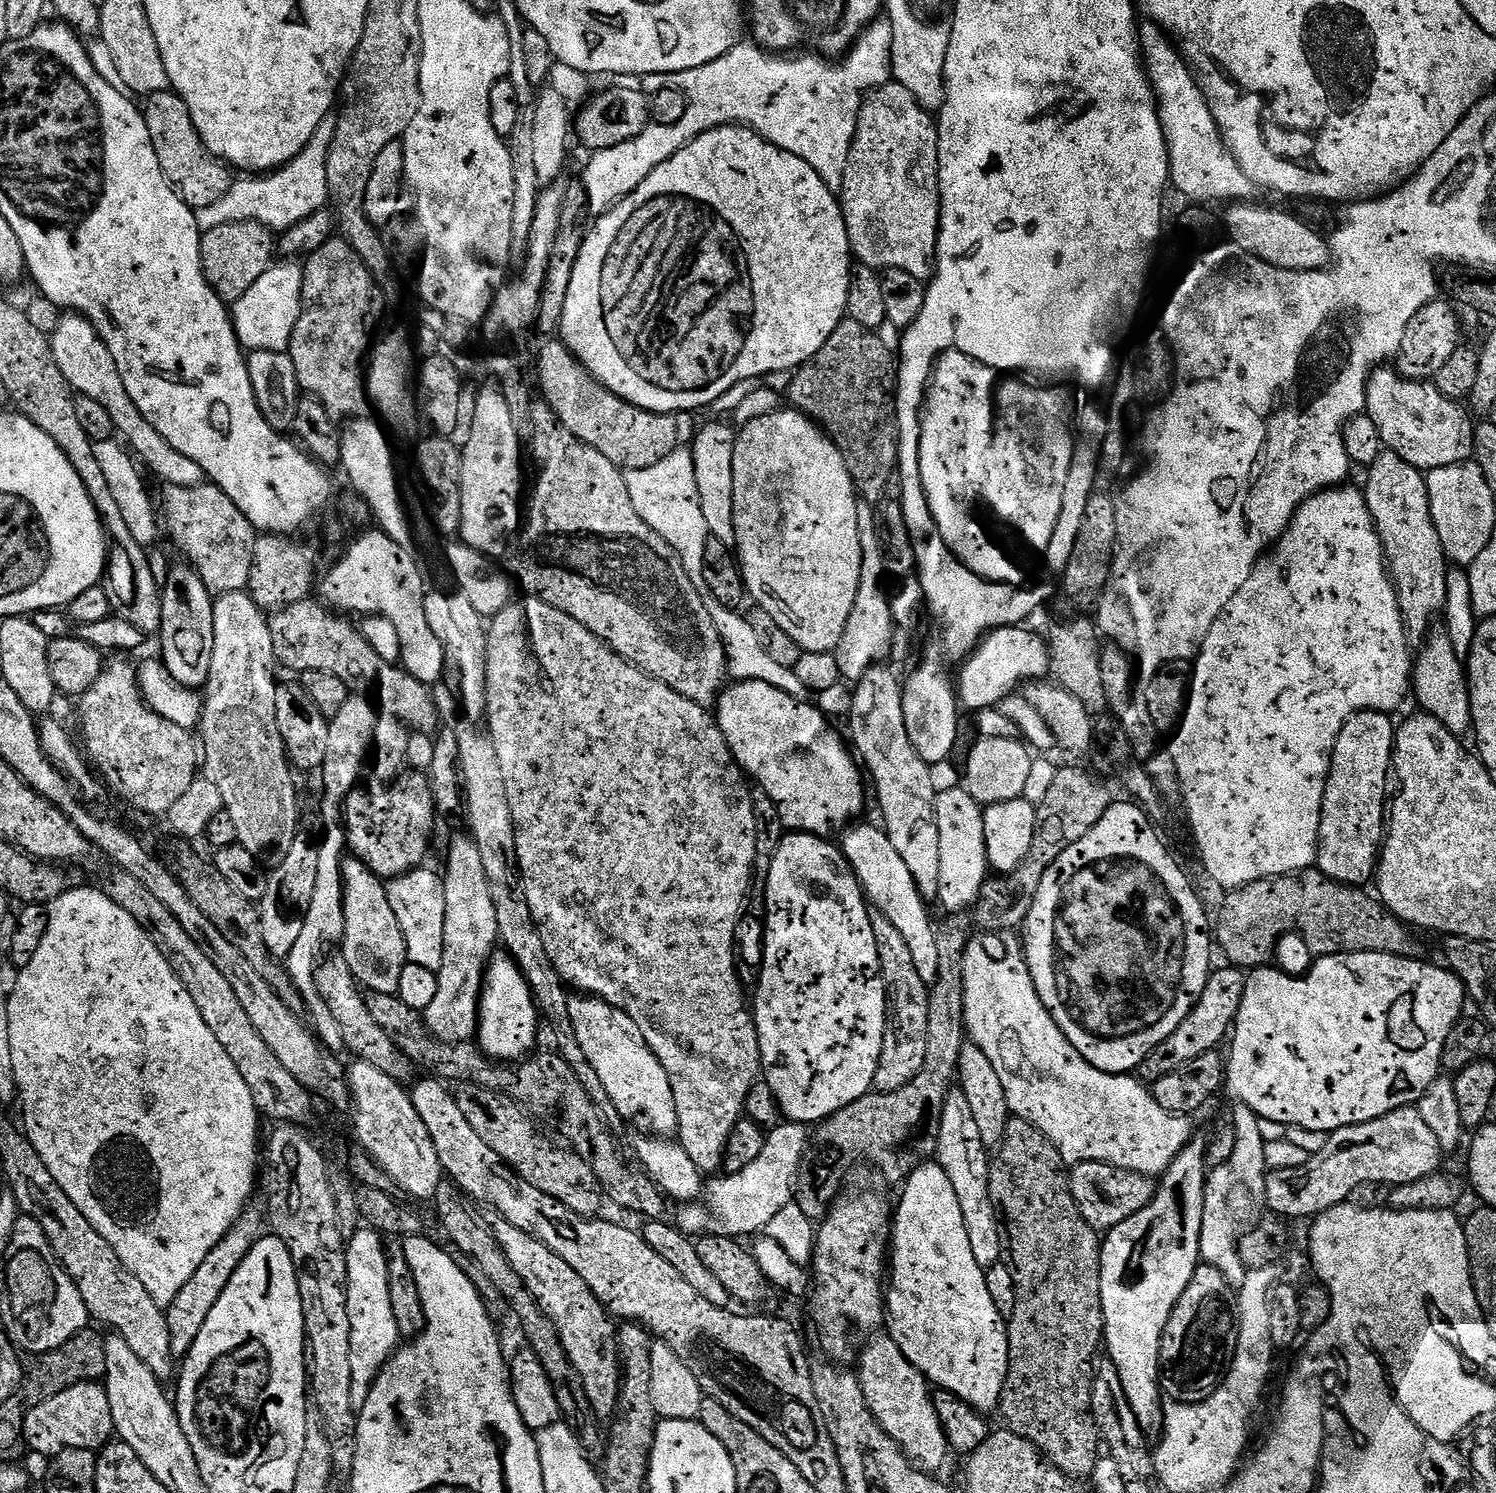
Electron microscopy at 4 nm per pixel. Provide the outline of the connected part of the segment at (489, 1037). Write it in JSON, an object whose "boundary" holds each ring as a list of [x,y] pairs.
{"boundary":[[[497,951],[488,962],[480,994],[478,1032],[481,1037],[484,1035],[482,1047],[485,1056],[497,1062],[523,1061],[537,1047],[536,1035],[540,1032],[540,1024],[542,1025],[542,1016],[528,979],[507,951]]]}

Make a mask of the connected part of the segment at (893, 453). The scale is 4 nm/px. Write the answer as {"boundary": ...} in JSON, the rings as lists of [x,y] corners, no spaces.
{"boundary":[[[843,319],[840,325],[826,338],[826,346],[795,369],[794,382],[786,393],[792,399],[791,407],[815,420],[838,446],[850,470],[850,478],[856,487],[856,495],[865,504],[877,505],[885,499],[888,487],[893,487],[898,462],[898,414],[896,413],[896,365],[897,357],[884,345],[879,331],[858,326],[858,322]]]}

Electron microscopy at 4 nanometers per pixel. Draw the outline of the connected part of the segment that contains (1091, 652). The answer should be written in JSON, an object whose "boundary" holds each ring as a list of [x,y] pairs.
{"boundary":[[[1080,614],[1077,620],[1064,620],[1046,632],[1048,650],[1052,653],[1051,675],[1058,678],[1060,687],[1065,688],[1086,710],[1093,714],[1104,714],[1109,711],[1106,702],[1106,689],[1102,683],[1102,633],[1095,619]]]}

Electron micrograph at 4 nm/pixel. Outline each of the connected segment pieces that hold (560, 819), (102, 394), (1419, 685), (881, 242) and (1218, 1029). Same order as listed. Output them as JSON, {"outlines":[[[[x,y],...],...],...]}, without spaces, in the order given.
{"outlines":[[[[539,598],[517,599],[507,604],[498,615],[491,617],[487,625],[488,630],[488,711],[486,713],[486,731],[492,737],[494,750],[498,750],[498,762],[502,765],[502,778],[506,778],[506,794],[510,798],[510,814],[514,818],[516,827],[516,853],[520,863],[520,878],[524,882],[526,890],[526,902],[530,902],[530,914],[534,914],[534,922],[538,926],[538,934],[542,934],[542,943],[546,946],[546,954],[550,954],[550,962],[558,970],[565,985],[571,986],[577,993],[591,994],[600,997],[601,1000],[610,1002],[618,1010],[630,1014],[634,1022],[638,1022],[638,1030],[642,1030],[642,1038],[654,1050],[658,1062],[666,1070],[666,1074],[672,1083],[674,1090],[674,1106],[678,1110],[678,1143],[690,1154],[690,1162],[701,1174],[716,1174],[721,1171],[724,1163],[724,1151],[726,1142],[734,1130],[734,1126],[742,1119],[746,1112],[748,1095],[750,1090],[762,1076],[762,1057],[760,1055],[760,1043],[758,1042],[758,1030],[753,1013],[744,1005],[744,988],[738,971],[738,945],[736,942],[736,930],[741,927],[740,911],[744,908],[744,899],[748,896],[748,887],[752,884],[752,876],[756,872],[756,819],[754,818],[754,806],[752,805],[752,788],[749,777],[743,768],[732,757],[730,746],[722,734],[722,730],[716,725],[716,717],[711,711],[695,704],[690,698],[678,694],[678,690],[672,690],[661,680],[653,676],[647,676],[641,668],[636,668],[629,660],[623,660],[621,656],[604,641],[597,638],[593,632],[586,630],[582,622],[574,622],[570,614],[562,614],[554,606]]],[[[61,316],[64,317],[57,322],[56,329],[51,329],[50,332],[52,353],[58,362],[58,370],[62,370],[73,393],[94,398],[94,402],[99,402],[110,413],[110,418],[114,418],[119,439],[135,453],[145,469],[148,467],[158,479],[165,480],[165,485],[198,486],[205,483],[202,466],[198,466],[194,458],[186,458],[182,450],[174,450],[174,446],[170,446],[170,442],[166,442],[166,438],[162,438],[162,434],[158,434],[158,430],[154,430],[150,422],[146,422],[142,410],[134,406],[134,398],[126,394],[126,382],[122,382],[122,374],[118,374],[118,362],[114,362],[114,354],[110,354],[98,330],[94,330],[94,326],[85,316]]],[[[1432,630],[1427,633],[1423,641],[1424,649],[1418,652],[1414,660],[1412,671],[1412,685],[1414,700],[1421,704],[1427,715],[1438,718],[1446,730],[1450,730],[1458,738],[1473,731],[1472,727],[1472,699],[1468,693],[1468,674],[1465,661],[1454,654],[1454,646],[1443,630]]],[[[889,82],[865,95],[860,105],[856,137],[844,175],[844,191],[838,199],[848,223],[852,255],[867,268],[906,270],[914,278],[931,281],[936,270],[936,243],[940,229],[937,121],[915,101],[914,94]]],[[[1235,966],[1217,967],[1209,972],[1208,981],[1202,994],[1196,999],[1196,1005],[1182,1018],[1178,1030],[1166,1038],[1155,1048],[1149,1056],[1141,1062],[1138,1076],[1141,1081],[1155,1082],[1166,1078],[1166,1074],[1174,1074],[1186,1062],[1194,1062],[1194,1058],[1202,1058],[1202,1054],[1217,1051],[1220,1043],[1229,1039],[1230,1033],[1236,1023],[1236,1015],[1242,1006],[1244,993],[1245,973]]]]}

